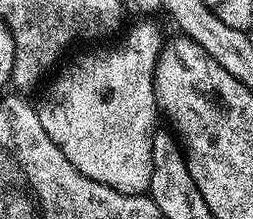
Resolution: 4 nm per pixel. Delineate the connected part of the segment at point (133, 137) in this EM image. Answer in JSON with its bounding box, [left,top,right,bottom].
[37,25,161,195]

